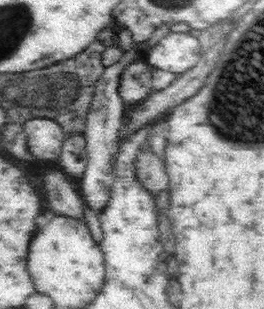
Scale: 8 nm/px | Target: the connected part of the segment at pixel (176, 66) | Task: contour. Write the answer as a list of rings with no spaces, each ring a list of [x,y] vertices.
[[[169,31],[145,54],[144,61],[154,68],[181,74],[193,68],[201,57],[198,38],[187,32]]]

